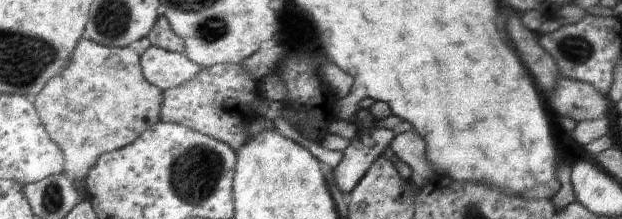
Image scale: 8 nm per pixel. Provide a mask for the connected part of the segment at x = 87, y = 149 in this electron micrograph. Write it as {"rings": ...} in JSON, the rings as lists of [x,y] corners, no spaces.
{"rings":[[[82,38],[78,42],[79,50],[75,48],[75,62],[71,62],[71,70],[59,73],[47,86],[41,90],[34,100],[35,108],[47,130],[50,138],[58,143],[66,159],[63,174],[74,182],[81,200],[87,198],[85,192],[85,178],[89,170],[94,168],[102,154],[110,153],[137,140],[143,132],[160,121],[162,105],[162,90],[152,85],[141,72],[139,54],[135,46],[108,47],[93,42],[91,39]]]}

